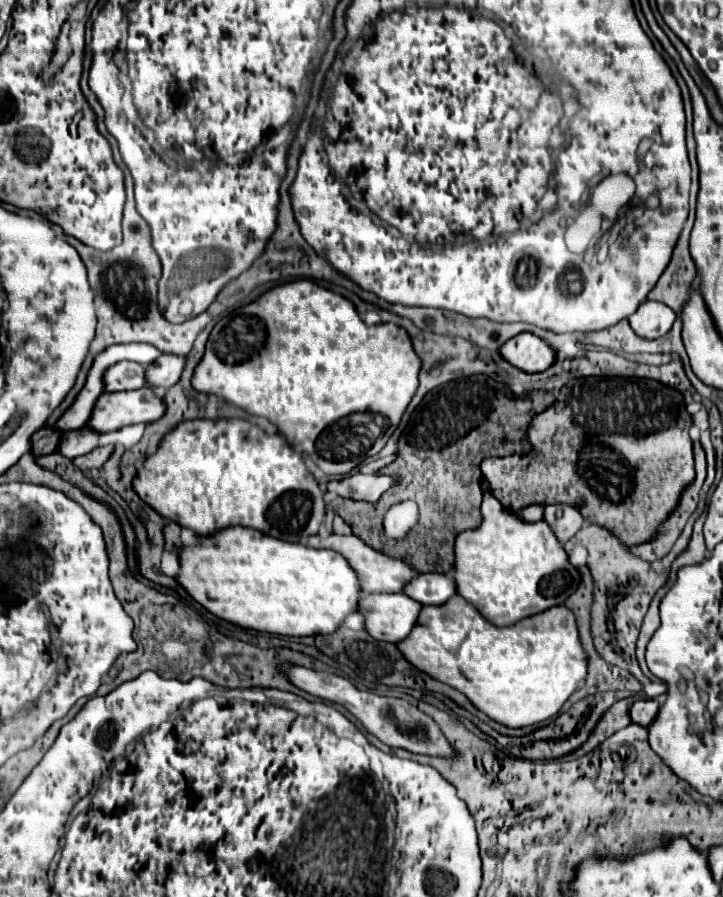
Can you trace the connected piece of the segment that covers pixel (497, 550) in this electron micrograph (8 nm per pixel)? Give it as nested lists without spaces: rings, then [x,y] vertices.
[[[483,492],[481,516],[483,522],[479,528],[465,530],[455,540],[455,582],[457,594],[469,600],[491,624],[517,624],[527,616],[535,616],[547,608],[563,604],[577,590],[581,574],[569,562],[565,548],[559,540],[555,540],[555,532],[551,532],[551,526],[545,520],[525,522],[519,514],[505,510],[491,492]]]

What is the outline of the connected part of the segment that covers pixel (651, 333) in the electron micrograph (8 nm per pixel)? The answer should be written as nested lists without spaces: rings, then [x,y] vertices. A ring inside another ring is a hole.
[[[645,300],[639,304],[637,312],[629,318],[629,324],[643,338],[659,338],[665,332],[669,332],[675,318],[677,314],[671,312],[671,308],[667,308],[665,304]]]

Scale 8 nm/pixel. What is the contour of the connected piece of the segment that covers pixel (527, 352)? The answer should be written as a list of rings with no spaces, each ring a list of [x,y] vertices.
[[[523,332],[511,340],[507,340],[501,348],[505,360],[525,372],[543,372],[557,362],[557,352],[543,338]]]

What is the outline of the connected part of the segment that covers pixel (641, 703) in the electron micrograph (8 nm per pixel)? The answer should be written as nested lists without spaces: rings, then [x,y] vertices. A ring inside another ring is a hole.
[[[637,700],[637,702],[631,706],[631,710],[629,710],[631,720],[633,720],[635,724],[645,726],[645,728],[655,720],[657,712],[659,712],[659,702],[657,702],[657,700]]]

